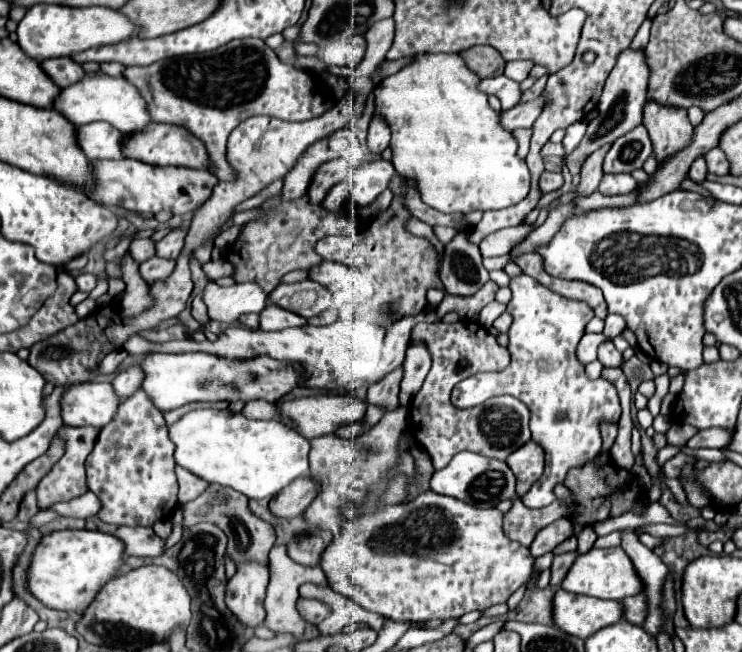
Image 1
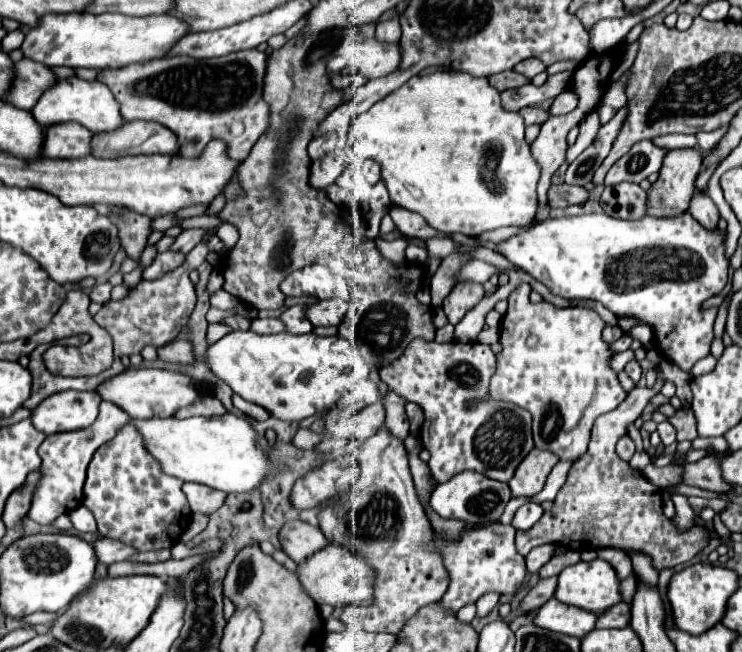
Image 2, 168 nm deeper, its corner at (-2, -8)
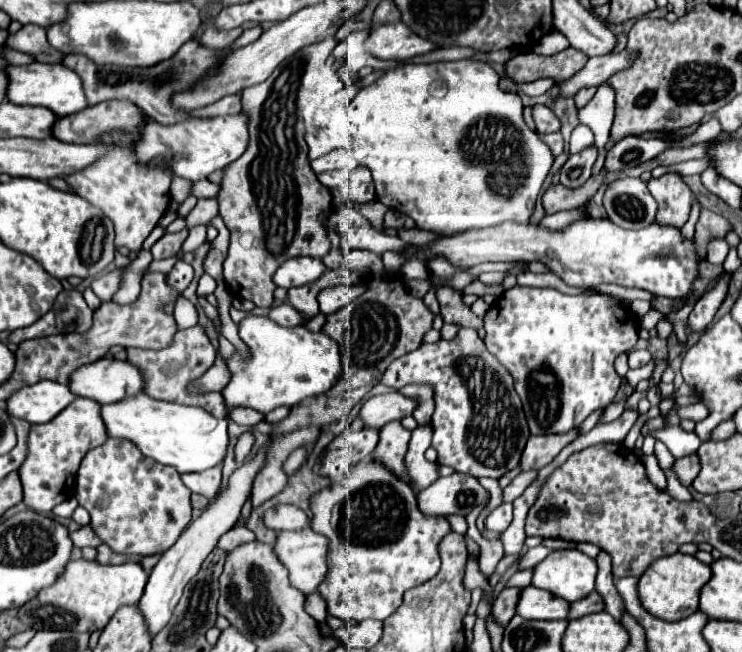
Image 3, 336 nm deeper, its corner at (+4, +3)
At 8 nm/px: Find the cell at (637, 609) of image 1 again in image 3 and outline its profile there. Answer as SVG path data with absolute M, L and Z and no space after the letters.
M592 592L590 596L578 600L578 602L572 602L572 608L570 608L570 620L572 618L582 618L582 616L588 616L588 614L598 614L604 610L604 600L598 592Z

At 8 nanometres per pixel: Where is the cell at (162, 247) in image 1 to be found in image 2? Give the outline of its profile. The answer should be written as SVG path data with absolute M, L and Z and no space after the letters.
M186 229L186 231L182 231L182 233L176 237L172 249L174 249L174 251L182 251L182 253L190 253L190 251L208 235L208 231L210 231L210 229Z

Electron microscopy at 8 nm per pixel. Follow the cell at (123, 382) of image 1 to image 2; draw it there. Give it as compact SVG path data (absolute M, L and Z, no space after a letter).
M102 401L100 415L96 417L96 423L92 423L92 427L84 427L84 431L66 431L60 435L48 435L44 439L42 447L38 449L38 455L42 459L42 465L38 469L40 481L36 485L32 509L28 511L28 517L40 525L50 525L62 513L70 513L76 507L80 507L82 485L86 479L86 467L88 467L92 455L96 453L96 449L100 445L110 441L120 431L120 427L124 427L124 423L128 423L128 421L130 421L130 417L120 407L116 407L114 403Z

